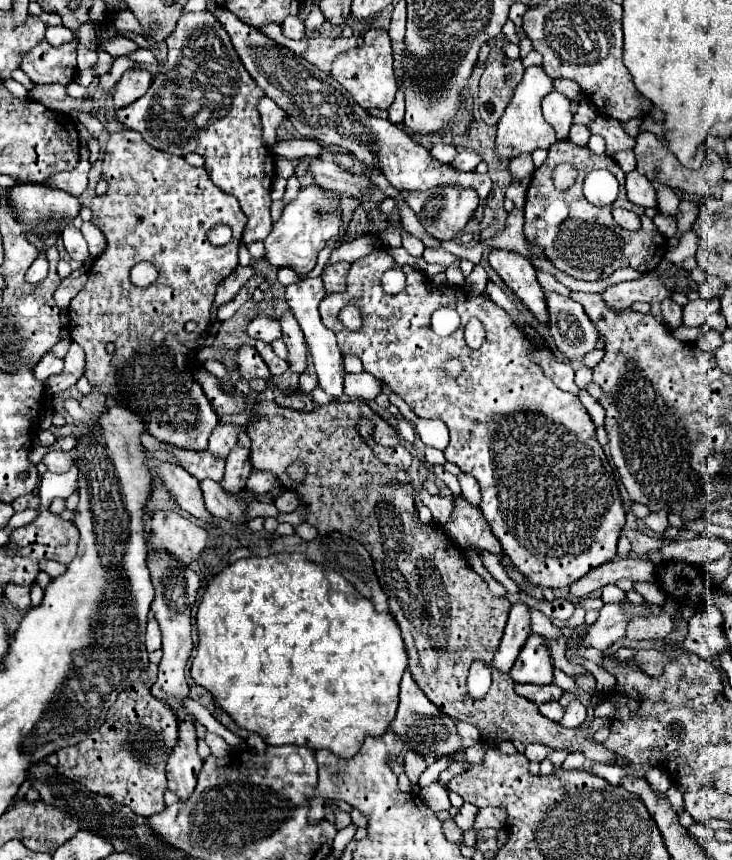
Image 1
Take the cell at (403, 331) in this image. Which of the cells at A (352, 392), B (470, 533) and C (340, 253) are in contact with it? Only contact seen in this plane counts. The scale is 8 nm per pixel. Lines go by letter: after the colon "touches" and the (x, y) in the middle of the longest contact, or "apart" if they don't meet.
A: touches (373, 376)
B: touches (496, 538)
C: touches (369, 254)

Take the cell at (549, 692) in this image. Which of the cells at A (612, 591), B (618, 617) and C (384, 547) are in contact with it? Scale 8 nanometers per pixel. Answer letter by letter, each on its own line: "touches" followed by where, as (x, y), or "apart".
A: apart
B: apart
C: touches (524, 696)

